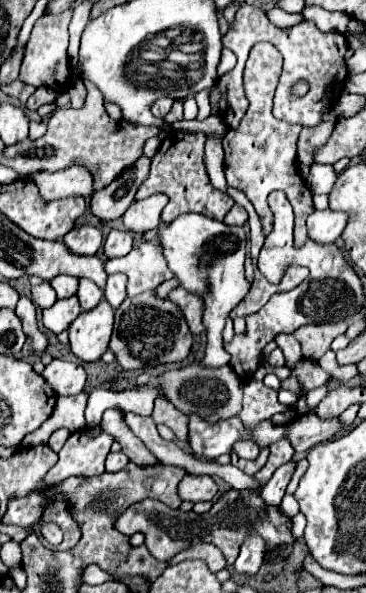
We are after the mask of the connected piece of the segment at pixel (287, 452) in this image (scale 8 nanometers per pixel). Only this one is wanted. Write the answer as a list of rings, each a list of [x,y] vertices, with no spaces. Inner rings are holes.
[[[277,440],[277,442],[273,442],[271,446],[271,454],[269,454],[269,460],[267,460],[267,464],[255,474],[257,476],[257,480],[269,480],[269,476],[277,470],[277,466],[281,466],[281,464],[285,464],[285,462],[289,462],[291,458],[293,458],[293,454],[295,454],[295,450],[293,450],[293,446],[291,446],[291,442],[289,440]]]

